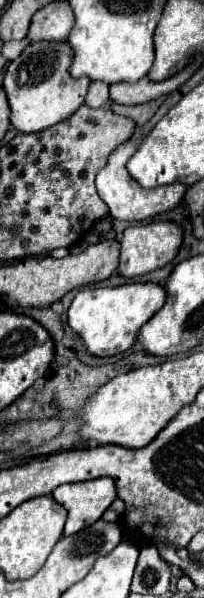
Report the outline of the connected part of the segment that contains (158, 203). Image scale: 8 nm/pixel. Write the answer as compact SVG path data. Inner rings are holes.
M125 142L123 146L119 146L107 166L97 174L97 192L101 196L101 200L109 206L109 216L113 220L127 220L127 222L143 222L143 220L149 220L157 214L163 214L163 212L169 212L173 208L177 208L185 196L185 186L183 184L167 184L167 186L159 186L159 190L143 190L127 172L127 160L135 154L135 148L139 146L139 142Z

